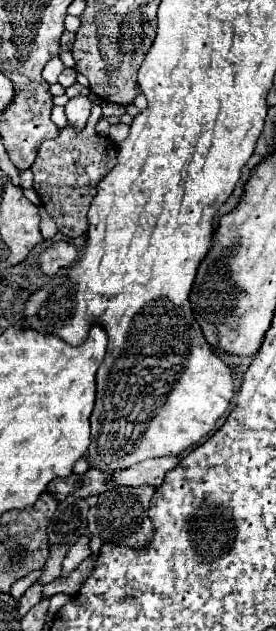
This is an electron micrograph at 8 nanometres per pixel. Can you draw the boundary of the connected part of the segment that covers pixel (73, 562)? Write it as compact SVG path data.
M81 537L71 549L69 549L69 555L65 557L65 563L63 563L63 573L61 573L61 577L65 577L69 571L73 571L83 559L87 559L89 555L91 555L91 551L89 551L89 547L87 547L87 541L89 541L89 537Z

